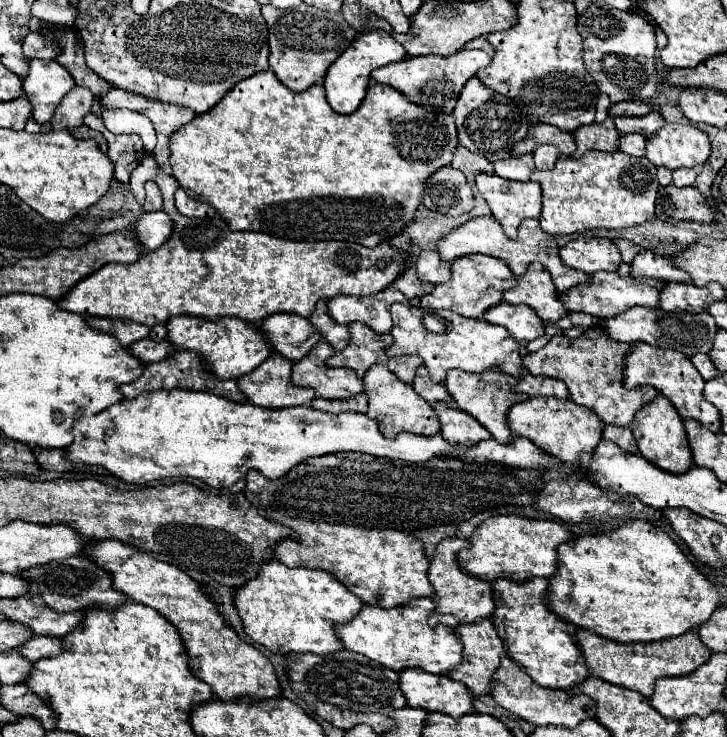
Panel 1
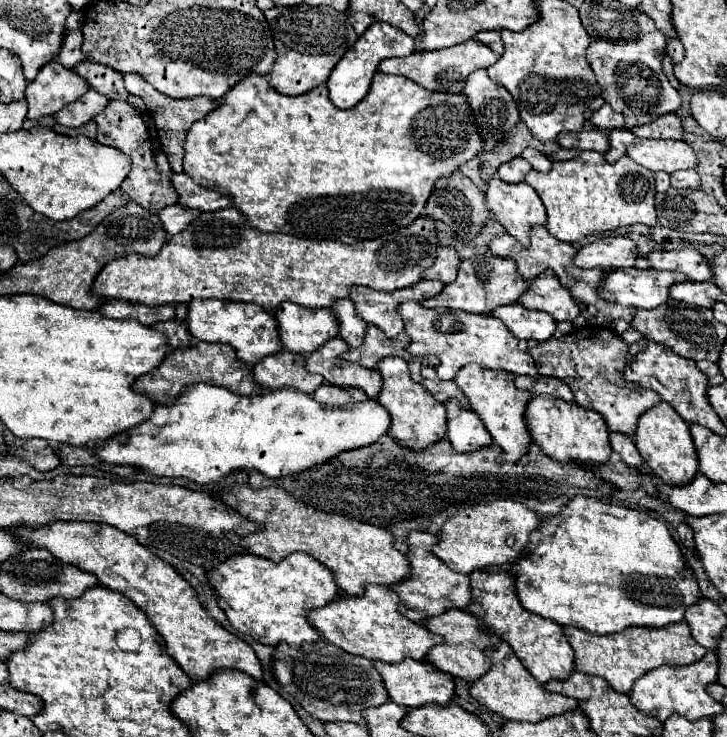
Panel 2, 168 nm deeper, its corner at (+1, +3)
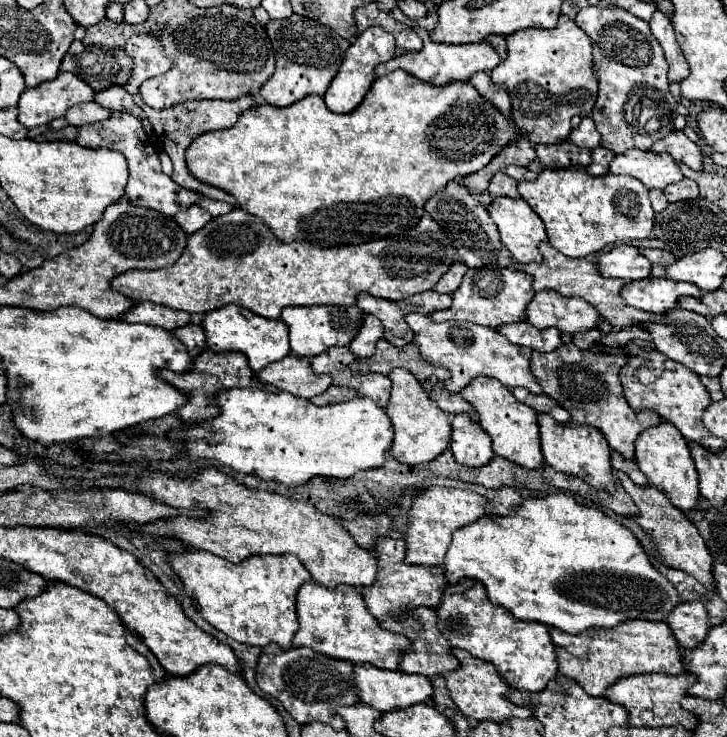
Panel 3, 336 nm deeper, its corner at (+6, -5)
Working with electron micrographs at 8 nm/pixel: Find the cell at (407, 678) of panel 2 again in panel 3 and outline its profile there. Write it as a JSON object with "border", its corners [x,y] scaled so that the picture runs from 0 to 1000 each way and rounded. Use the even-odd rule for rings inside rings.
{"border":[[[490,901],[487,904],[487,931],[492,939],[495,953],[523,963],[523,966],[536,966],[547,961],[561,961],[578,953],[591,953],[597,934],[586,917],[567,917],[550,909],[525,909],[509,901]]]}

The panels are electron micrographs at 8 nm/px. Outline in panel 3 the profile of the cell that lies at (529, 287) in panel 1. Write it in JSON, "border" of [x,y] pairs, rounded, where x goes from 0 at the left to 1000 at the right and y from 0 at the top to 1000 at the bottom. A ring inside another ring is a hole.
{"border":[[[740,396],[726,412],[726,437],[743,448],[768,445],[770,450],[809,450],[828,437],[825,423],[801,404],[773,404],[762,396]]]}

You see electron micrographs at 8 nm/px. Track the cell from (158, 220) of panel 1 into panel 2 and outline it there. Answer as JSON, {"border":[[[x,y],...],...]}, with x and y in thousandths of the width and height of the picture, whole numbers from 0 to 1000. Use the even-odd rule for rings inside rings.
{"border":[[[238,277],[238,280],[219,285],[219,299],[221,299],[230,320],[246,318],[271,293],[274,293],[274,285],[260,285],[260,282],[252,282],[246,277]]]}

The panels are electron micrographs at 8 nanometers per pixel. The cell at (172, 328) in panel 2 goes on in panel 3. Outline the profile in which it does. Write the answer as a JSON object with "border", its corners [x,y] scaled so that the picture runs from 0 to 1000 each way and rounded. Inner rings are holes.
{"border":[[[259,440],[259,442],[250,442],[248,448],[242,448],[239,453],[256,467],[256,472],[259,472],[264,486],[270,486],[275,478],[283,475],[283,456],[281,456],[278,442]]]}

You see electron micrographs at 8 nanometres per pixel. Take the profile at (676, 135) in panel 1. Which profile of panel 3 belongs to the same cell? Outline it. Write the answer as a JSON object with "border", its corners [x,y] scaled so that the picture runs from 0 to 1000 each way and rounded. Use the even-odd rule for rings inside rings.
{"border":[[[864,204],[861,209],[845,212],[839,220],[839,236],[864,236],[878,242],[889,258],[913,255],[938,244],[938,233],[922,209]]]}

